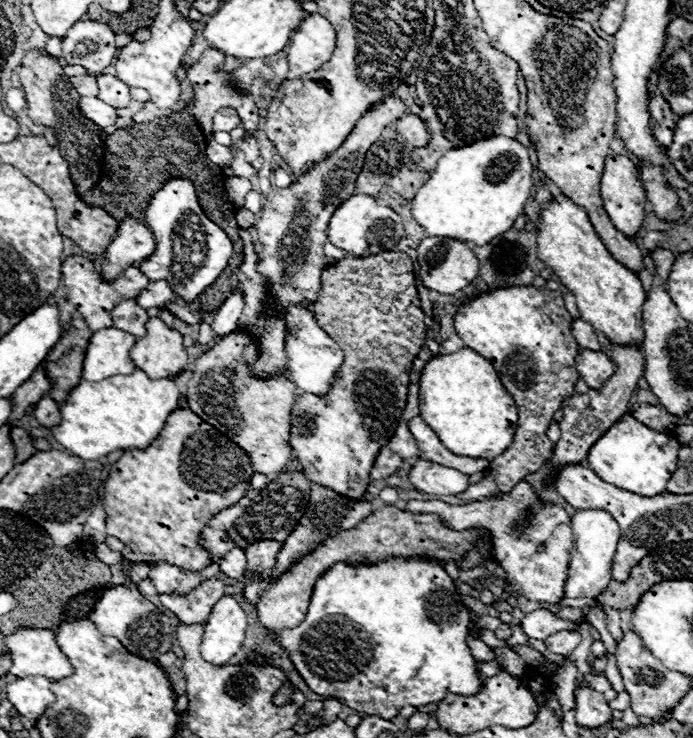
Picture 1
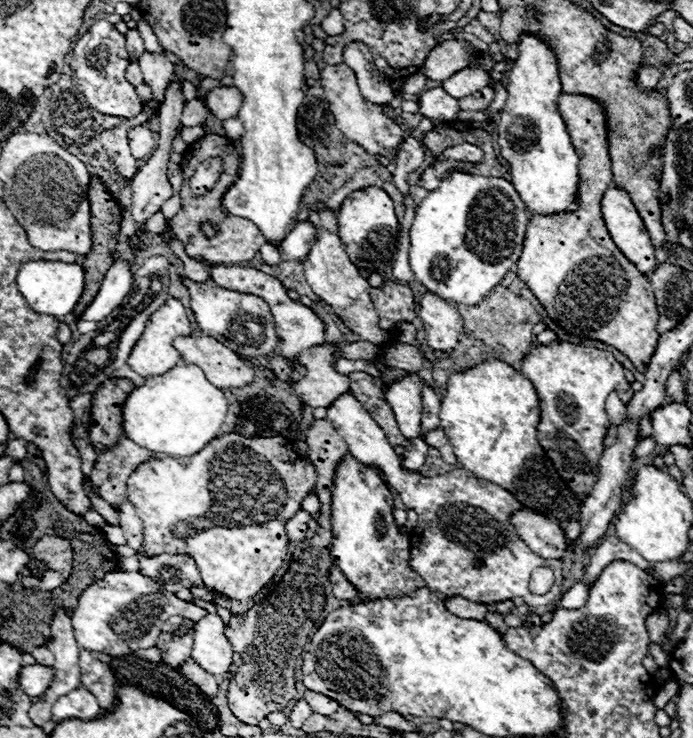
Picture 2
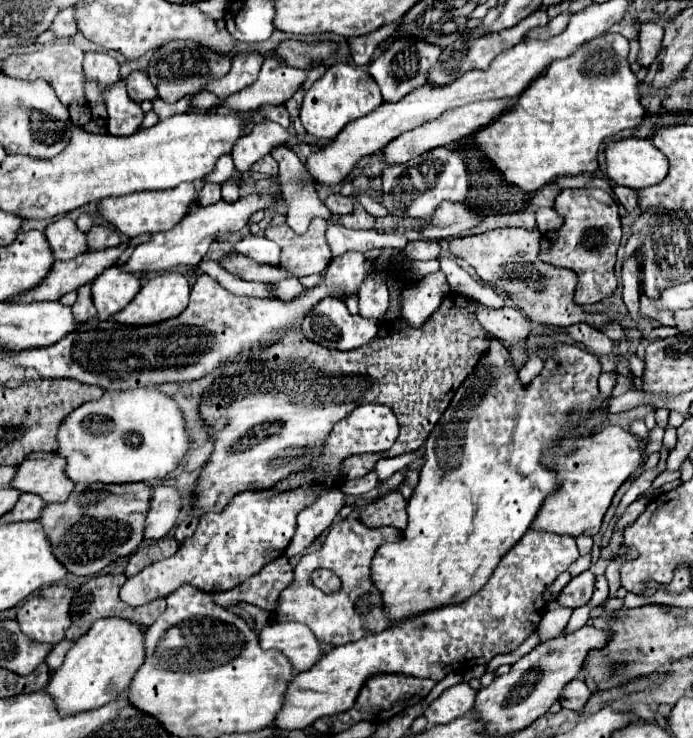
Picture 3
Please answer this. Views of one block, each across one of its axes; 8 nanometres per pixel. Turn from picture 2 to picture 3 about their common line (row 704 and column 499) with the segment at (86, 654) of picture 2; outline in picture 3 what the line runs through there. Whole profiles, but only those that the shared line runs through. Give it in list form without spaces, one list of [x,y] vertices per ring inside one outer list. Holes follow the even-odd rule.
[[[486,100],[486,102],[474,102],[468,106],[460,106],[460,108],[452,108],[444,114],[440,114],[438,118],[420,124],[416,128],[412,128],[410,132],[404,132],[402,136],[398,136],[396,140],[392,140],[384,150],[384,164],[386,166],[396,166],[396,164],[406,164],[408,160],[420,156],[422,152],[428,152],[432,148],[438,146],[448,146],[448,144],[456,144],[466,136],[472,136],[474,132],[478,132],[480,128],[488,126],[492,120],[496,120],[496,116],[502,114],[502,110],[508,106],[508,100]]]

